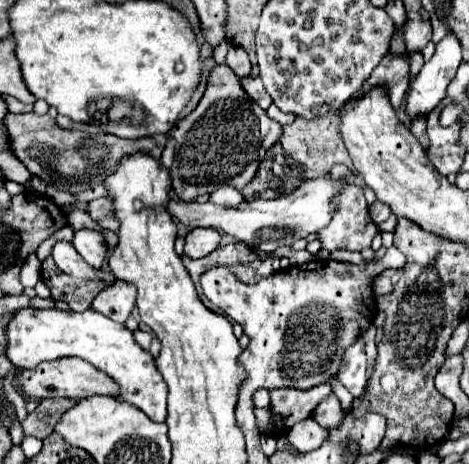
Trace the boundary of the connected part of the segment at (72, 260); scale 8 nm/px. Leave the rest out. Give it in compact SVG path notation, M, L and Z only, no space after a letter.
M58 241L54 245L52 257L54 257L58 269L62 269L64 273L74 275L78 279L94 279L98 275L98 269L84 263L82 257L78 255L78 251L74 249L74 245L68 243L68 241Z

